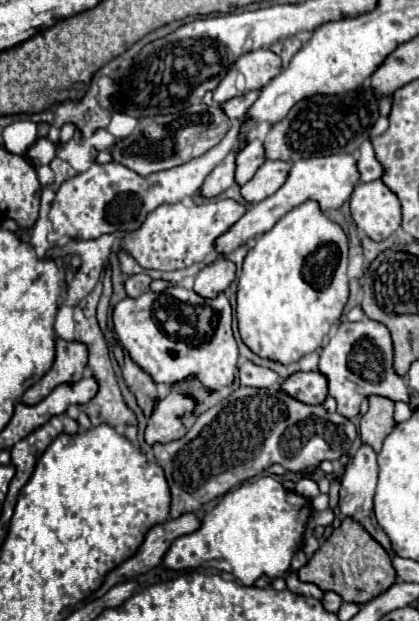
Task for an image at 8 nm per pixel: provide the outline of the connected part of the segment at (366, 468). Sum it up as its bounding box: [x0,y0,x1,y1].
[339,445,391,553]

